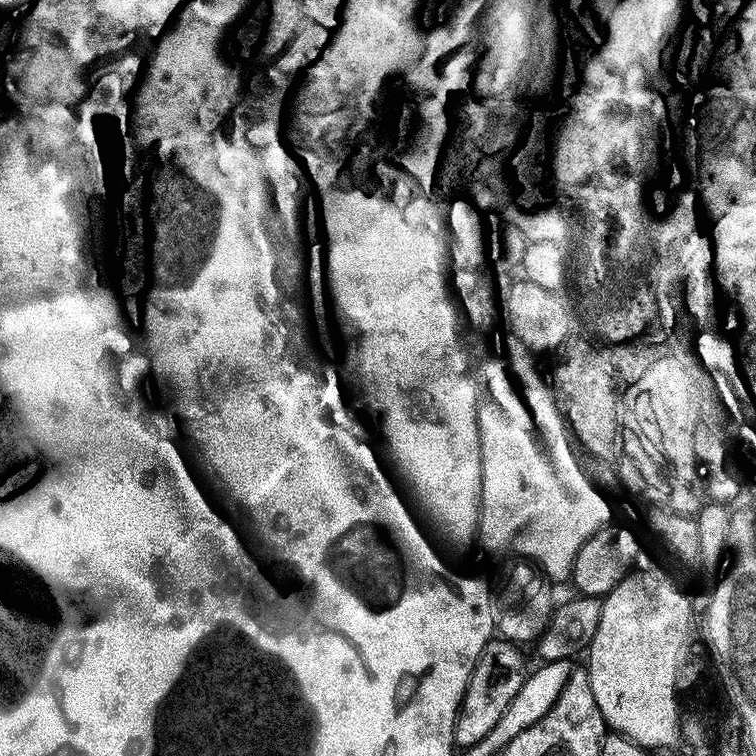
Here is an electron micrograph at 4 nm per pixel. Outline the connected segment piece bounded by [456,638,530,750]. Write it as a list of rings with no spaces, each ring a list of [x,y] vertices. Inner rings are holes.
[[[494,638],[482,650],[470,678],[468,692],[456,718],[456,748],[476,748],[488,735],[495,733],[502,722],[502,714],[510,710],[510,702],[518,698],[518,690],[528,681],[530,667],[517,645],[503,638]]]

